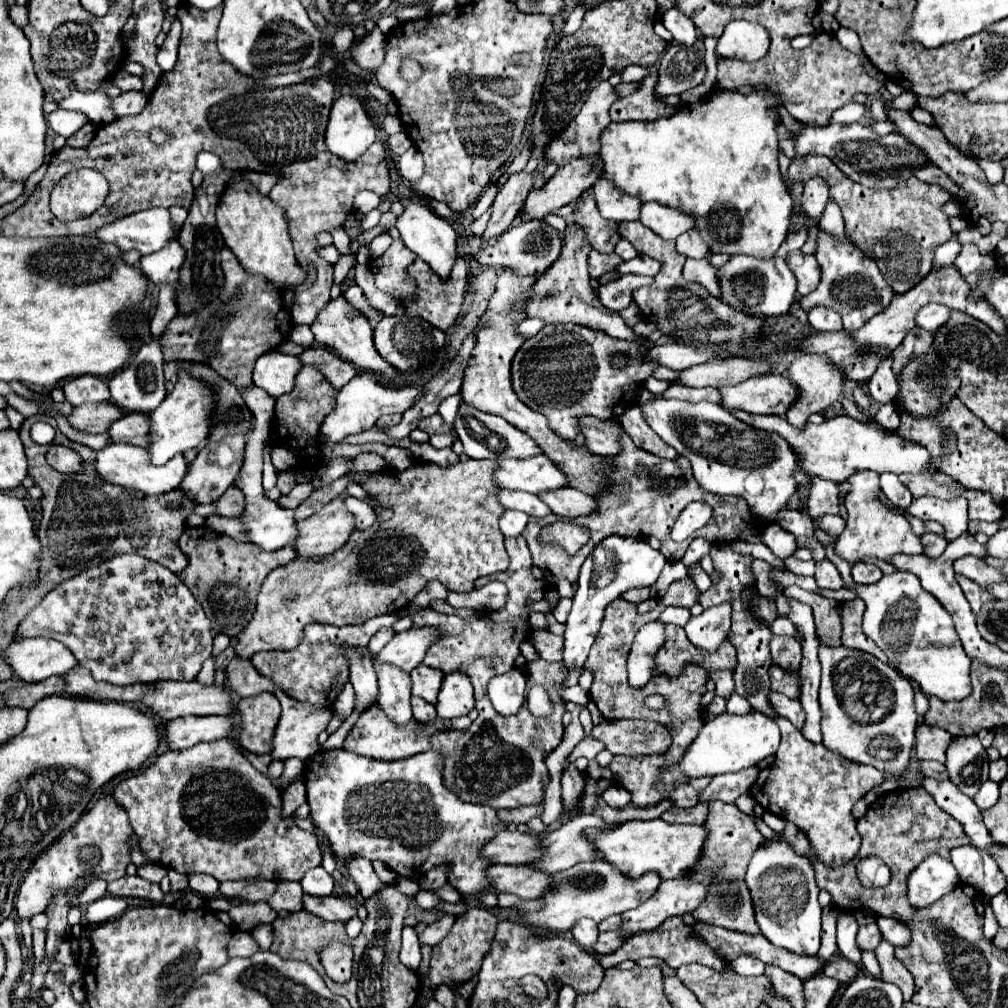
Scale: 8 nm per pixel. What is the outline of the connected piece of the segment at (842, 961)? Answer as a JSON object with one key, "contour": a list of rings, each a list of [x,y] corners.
{"contour":[[[831,957],[829,961],[827,961],[827,965],[825,965],[825,969],[823,969],[823,975],[827,975],[827,977],[833,977],[833,979],[837,979],[839,983],[849,983],[855,975],[857,975],[857,965],[855,963],[851,963],[851,961],[847,961],[845,957]]]}

